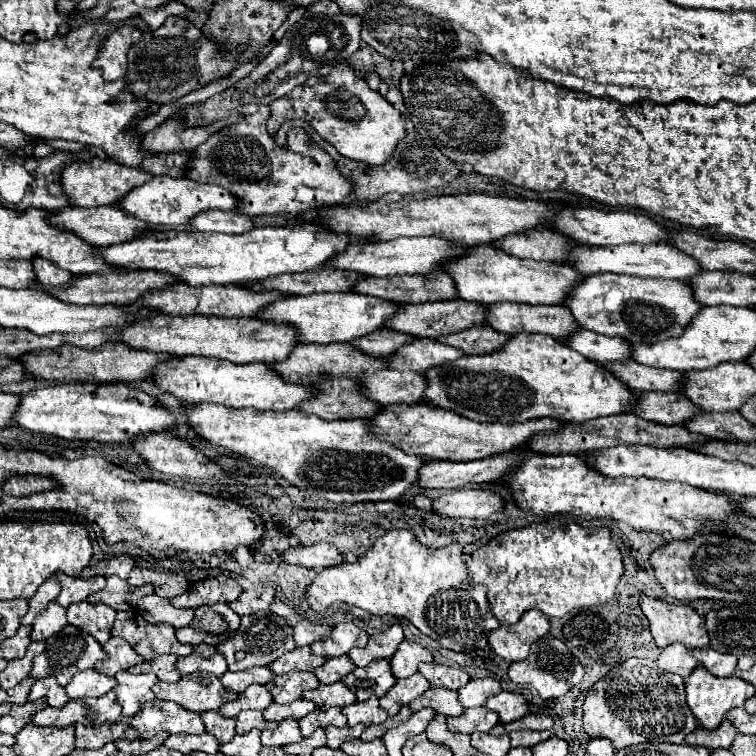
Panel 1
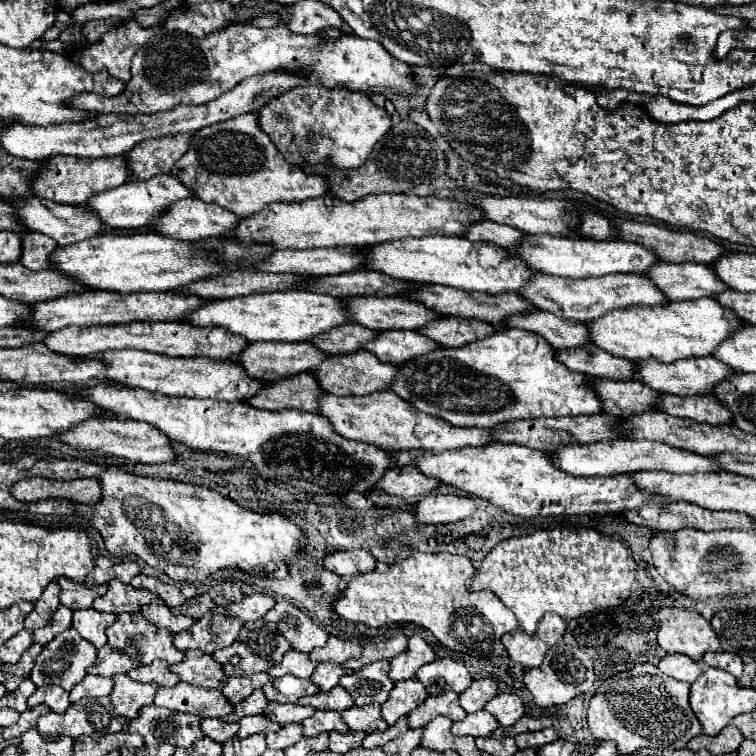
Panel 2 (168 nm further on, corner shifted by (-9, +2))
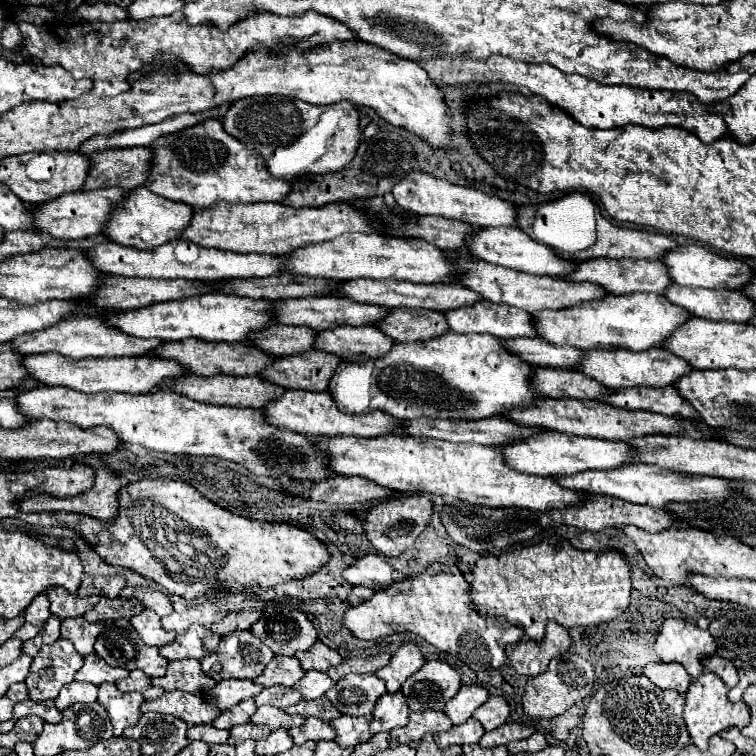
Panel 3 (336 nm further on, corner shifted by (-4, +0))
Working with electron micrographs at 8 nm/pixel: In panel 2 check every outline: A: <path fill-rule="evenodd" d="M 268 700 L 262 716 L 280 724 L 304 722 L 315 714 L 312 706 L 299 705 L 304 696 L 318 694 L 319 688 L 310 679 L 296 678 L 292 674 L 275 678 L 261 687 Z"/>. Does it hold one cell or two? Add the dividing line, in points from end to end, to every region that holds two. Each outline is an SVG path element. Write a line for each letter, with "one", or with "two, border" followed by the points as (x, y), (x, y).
A: two, border (268, 701), (283, 702), (298, 703)

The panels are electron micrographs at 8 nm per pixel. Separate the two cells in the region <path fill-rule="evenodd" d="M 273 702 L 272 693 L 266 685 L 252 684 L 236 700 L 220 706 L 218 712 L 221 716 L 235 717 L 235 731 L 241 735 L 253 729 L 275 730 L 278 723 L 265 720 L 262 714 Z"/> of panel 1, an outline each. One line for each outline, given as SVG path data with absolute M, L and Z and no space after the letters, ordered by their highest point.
M252 684L236 700L220 706L218 712L221 716L235 717L244 710L264 711L273 702L272 693L266 685Z
M244 710L235 716L235 731L238 734L246 734L253 729L264 730L278 727L278 723L265 720L262 711Z

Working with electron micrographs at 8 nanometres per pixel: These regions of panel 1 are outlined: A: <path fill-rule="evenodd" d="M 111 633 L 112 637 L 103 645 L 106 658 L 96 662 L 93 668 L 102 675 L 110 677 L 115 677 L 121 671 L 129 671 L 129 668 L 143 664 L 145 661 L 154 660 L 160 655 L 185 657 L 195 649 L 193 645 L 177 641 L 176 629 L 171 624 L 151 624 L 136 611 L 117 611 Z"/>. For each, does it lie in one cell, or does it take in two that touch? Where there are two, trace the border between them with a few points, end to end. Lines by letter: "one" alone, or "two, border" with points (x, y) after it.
A: two, border (112, 636), (117, 635), (123, 638), (145, 660)

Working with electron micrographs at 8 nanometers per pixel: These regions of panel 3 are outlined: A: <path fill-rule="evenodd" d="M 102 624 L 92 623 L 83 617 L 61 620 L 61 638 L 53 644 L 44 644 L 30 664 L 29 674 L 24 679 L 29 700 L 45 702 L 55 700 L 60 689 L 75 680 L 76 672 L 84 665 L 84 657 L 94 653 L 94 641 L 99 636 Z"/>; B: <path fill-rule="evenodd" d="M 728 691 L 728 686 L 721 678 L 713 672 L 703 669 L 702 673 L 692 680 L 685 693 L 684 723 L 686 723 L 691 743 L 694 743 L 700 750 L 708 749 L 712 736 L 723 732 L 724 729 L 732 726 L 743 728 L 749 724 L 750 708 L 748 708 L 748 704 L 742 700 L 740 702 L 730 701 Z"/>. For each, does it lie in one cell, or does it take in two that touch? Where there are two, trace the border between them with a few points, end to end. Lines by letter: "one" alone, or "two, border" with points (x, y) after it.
A: two, border (61, 638), (66, 638), (85, 656)
B: one

